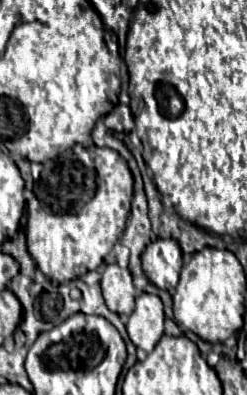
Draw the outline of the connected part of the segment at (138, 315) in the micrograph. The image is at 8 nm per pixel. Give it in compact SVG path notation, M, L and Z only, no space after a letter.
M155 294L137 296L135 310L127 322L131 342L149 354L163 336L163 320L165 320L163 302L159 296Z

